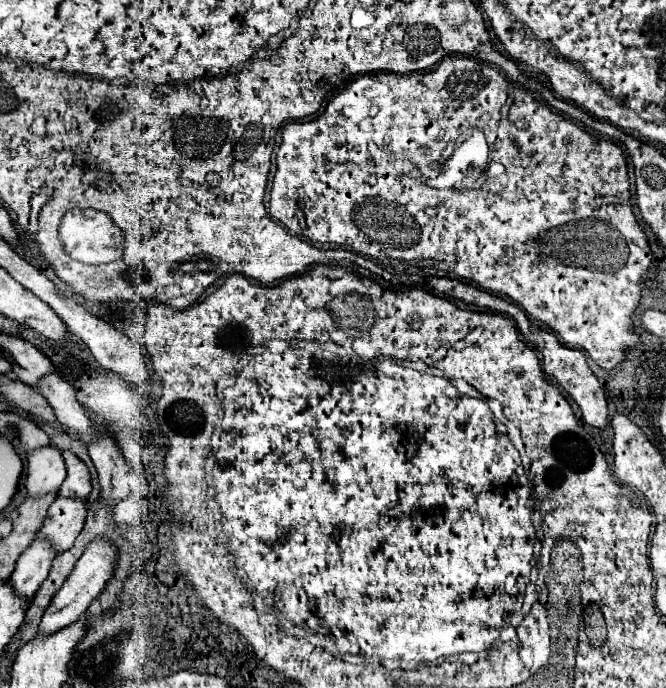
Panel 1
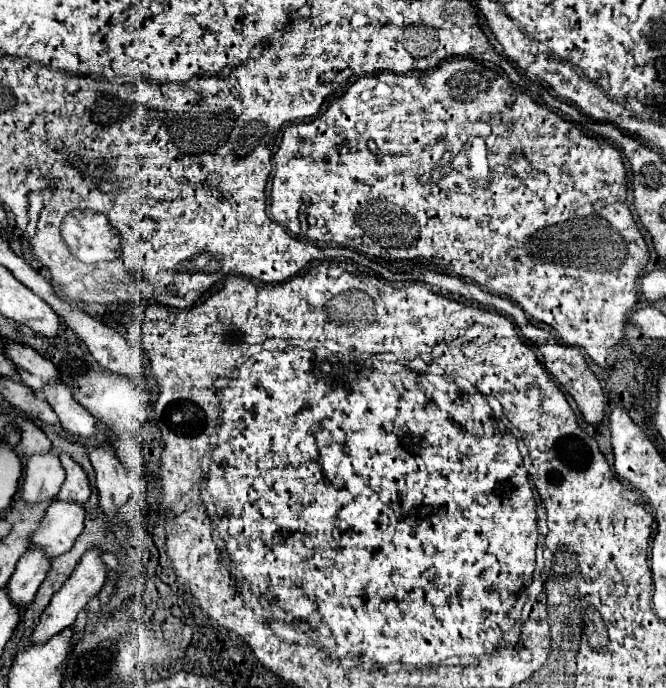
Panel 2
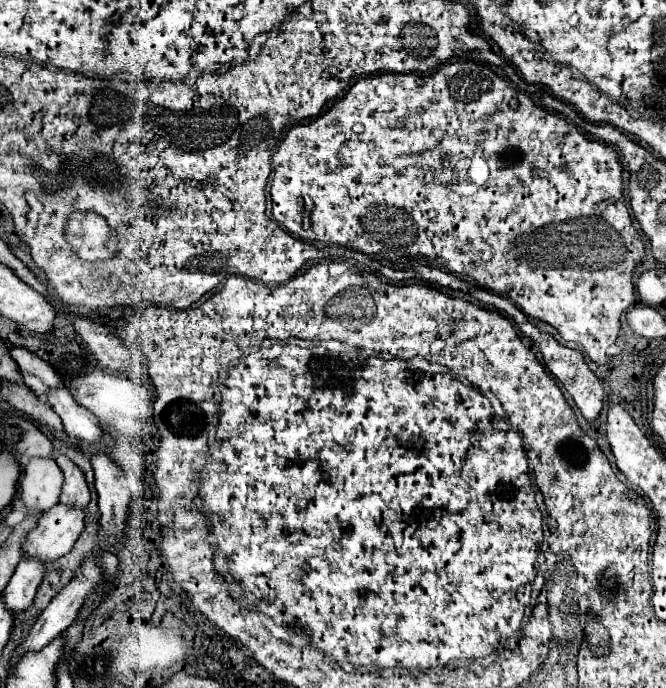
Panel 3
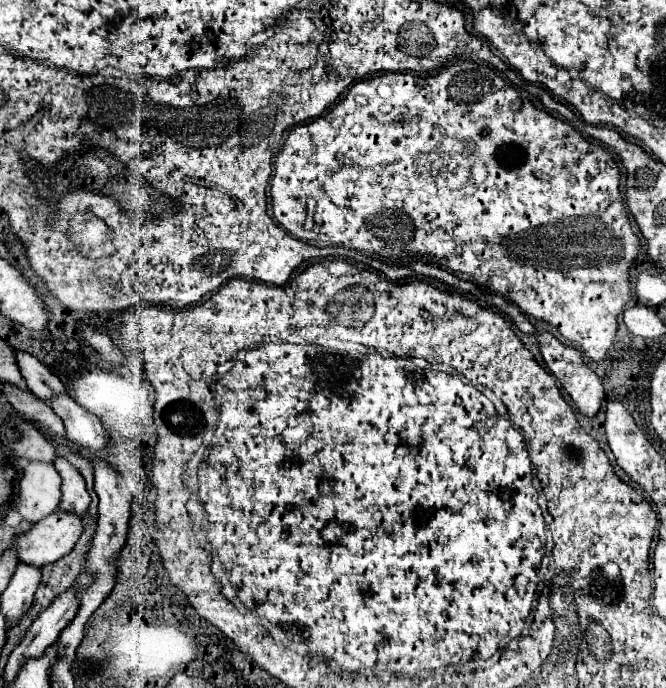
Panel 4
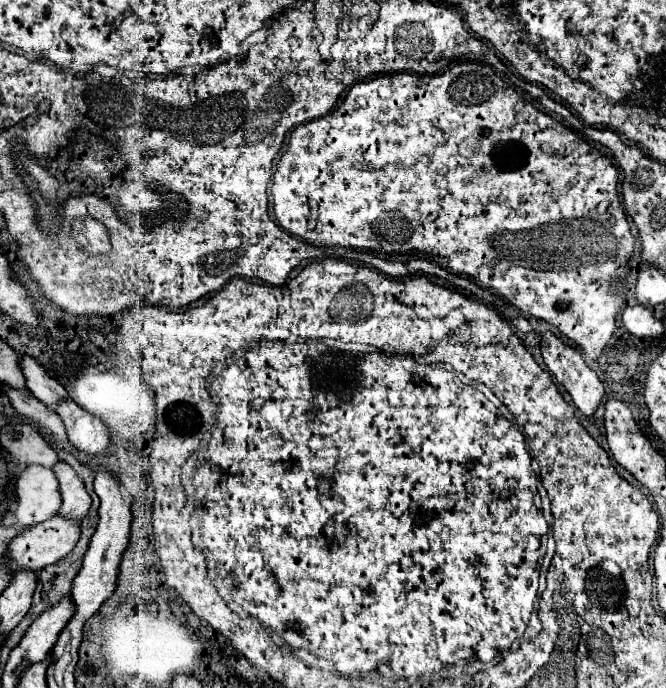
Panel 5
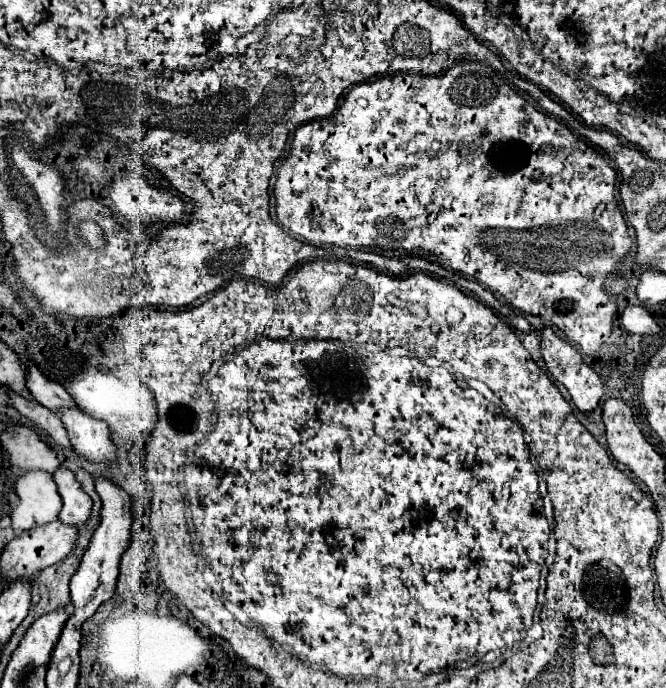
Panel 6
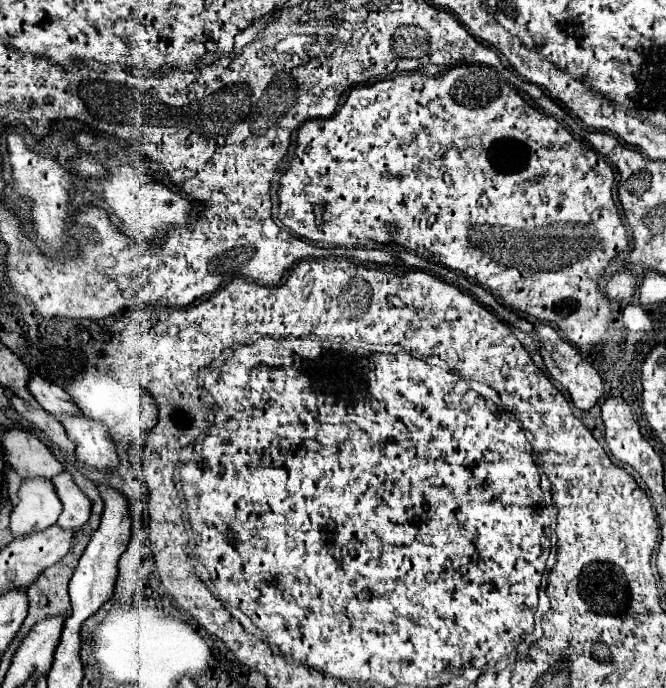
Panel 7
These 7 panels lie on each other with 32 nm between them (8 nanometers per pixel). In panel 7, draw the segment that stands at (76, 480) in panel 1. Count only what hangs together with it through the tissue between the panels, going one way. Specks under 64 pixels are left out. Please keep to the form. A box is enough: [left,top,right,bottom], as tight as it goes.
[52,470,92,532]

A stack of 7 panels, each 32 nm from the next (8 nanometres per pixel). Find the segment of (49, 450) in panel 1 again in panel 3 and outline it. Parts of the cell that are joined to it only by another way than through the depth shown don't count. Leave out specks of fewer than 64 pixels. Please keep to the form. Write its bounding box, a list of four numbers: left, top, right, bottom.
[20,458,64,514]

